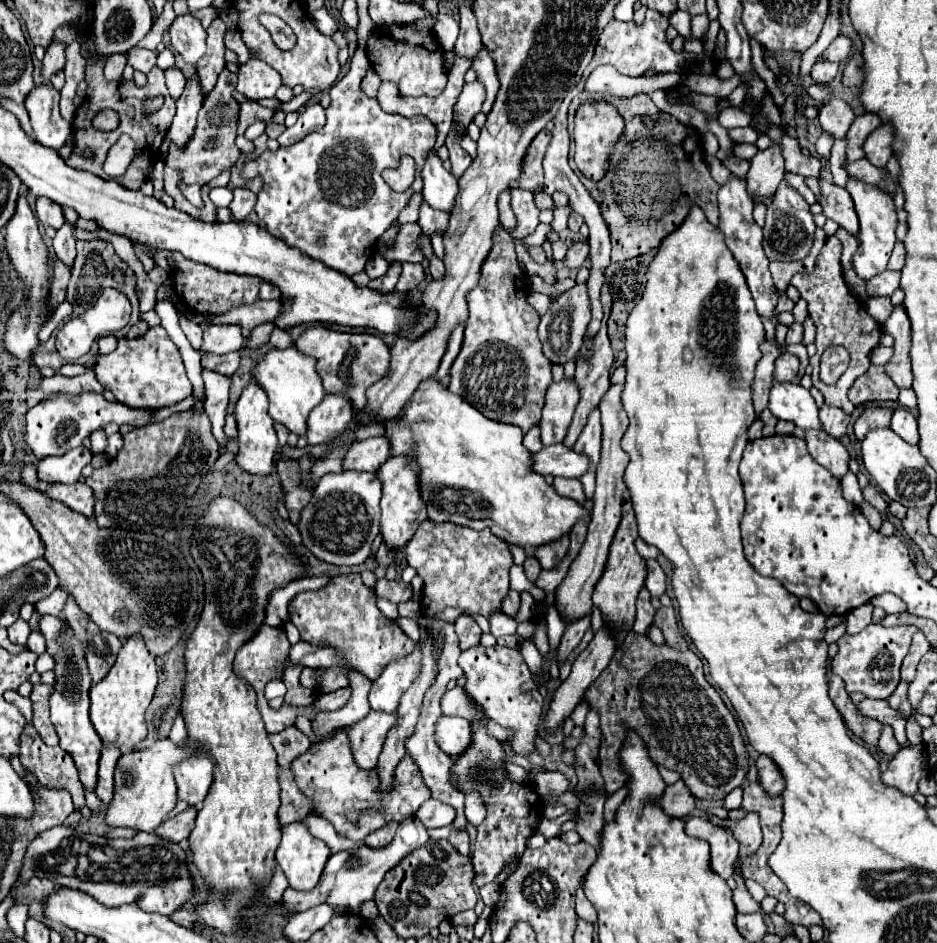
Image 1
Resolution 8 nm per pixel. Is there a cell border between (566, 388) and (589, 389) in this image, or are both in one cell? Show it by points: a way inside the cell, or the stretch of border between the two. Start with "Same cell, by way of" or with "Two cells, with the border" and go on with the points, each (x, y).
Two cells, with the border (563, 443), (564, 438), (568, 433), (570, 424), (572, 423), (572, 418), (580, 397), (580, 387), (578, 386), (578, 383), (576, 382), (575, 378)

